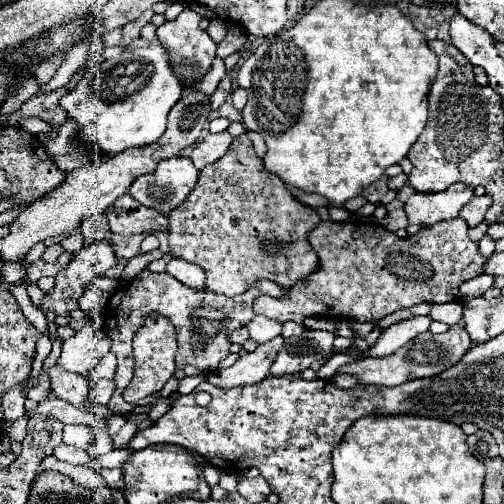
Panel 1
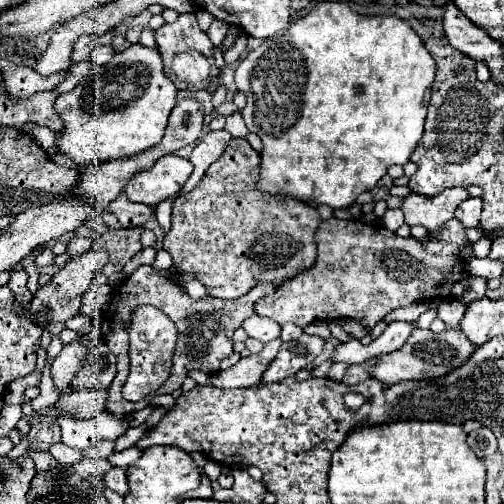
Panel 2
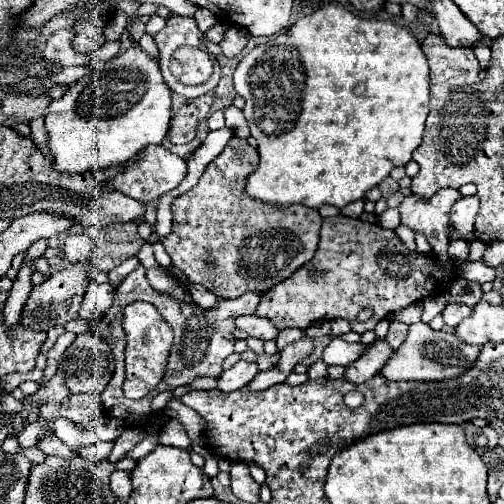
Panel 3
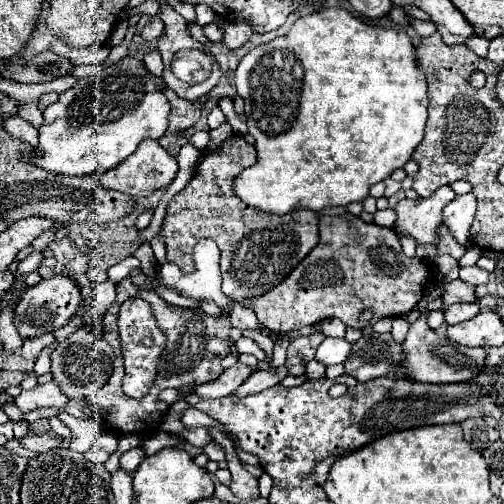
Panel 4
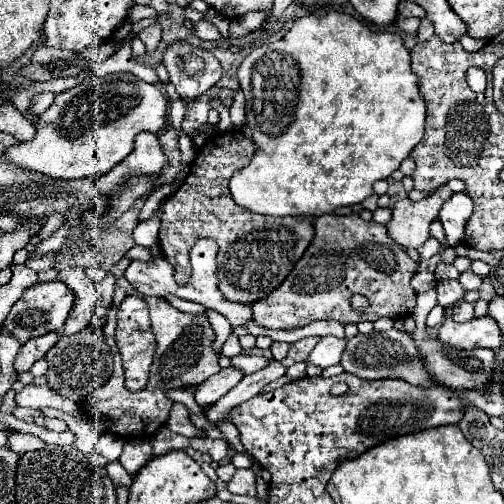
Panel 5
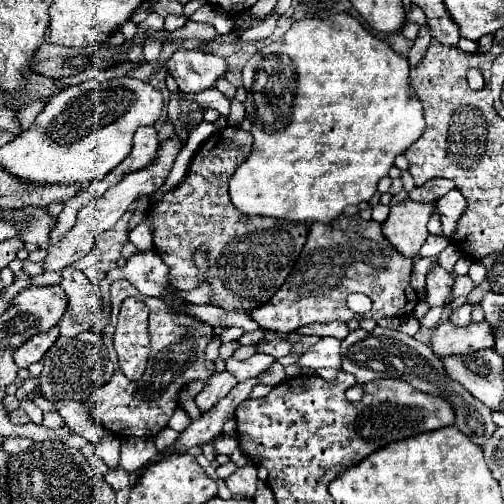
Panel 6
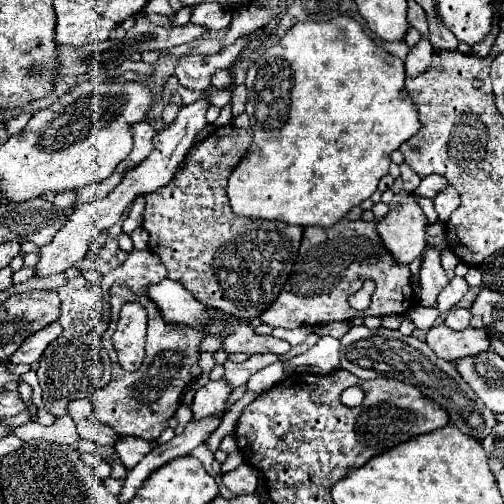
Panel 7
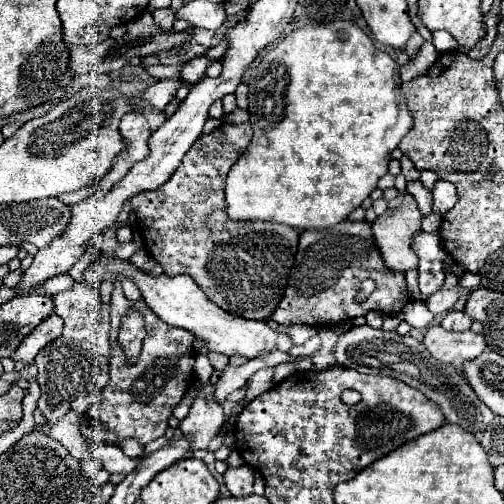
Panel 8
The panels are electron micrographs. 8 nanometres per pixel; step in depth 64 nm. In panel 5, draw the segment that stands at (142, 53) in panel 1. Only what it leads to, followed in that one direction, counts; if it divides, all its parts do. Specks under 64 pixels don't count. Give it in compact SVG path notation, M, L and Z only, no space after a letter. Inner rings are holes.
M116 72L102 78L88 76L78 86L60 92L54 104L40 114L36 138L8 148L6 158L20 168L52 178L96 180L134 150L138 132L158 134L166 128L166 114L168 102L164 94L132 72Z

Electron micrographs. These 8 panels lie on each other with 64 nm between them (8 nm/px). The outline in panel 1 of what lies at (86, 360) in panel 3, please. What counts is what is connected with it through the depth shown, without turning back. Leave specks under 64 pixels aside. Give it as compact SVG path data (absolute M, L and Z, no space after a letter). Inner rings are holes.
M108 352L102 358L102 378L112 378L116 370L116 356L112 356L112 352Z

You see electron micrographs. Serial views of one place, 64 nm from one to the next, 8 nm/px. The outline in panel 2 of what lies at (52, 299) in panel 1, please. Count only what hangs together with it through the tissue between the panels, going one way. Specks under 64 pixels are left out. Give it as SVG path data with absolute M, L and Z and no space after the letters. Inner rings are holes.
M90 248L88 252L72 258L60 272L56 272L52 276L52 282L48 286L42 286L30 304L30 312L32 312L32 322L38 326L46 326L50 322L66 322L68 318L76 316L80 310L80 302L84 292L90 288L94 274L102 272L102 268L108 264L108 254L104 252L104 248Z

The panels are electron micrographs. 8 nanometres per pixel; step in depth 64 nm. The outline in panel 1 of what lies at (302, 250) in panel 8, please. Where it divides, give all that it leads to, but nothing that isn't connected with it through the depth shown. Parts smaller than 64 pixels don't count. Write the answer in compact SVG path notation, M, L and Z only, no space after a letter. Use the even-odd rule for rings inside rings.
M462 218L444 220L400 240L382 226L352 222L320 222L308 236L312 248L318 250L320 268L300 284L294 284L282 298L260 296L254 302L256 314L282 324L288 320L304 324L306 316L378 322L396 310L412 308L420 302L460 302L460 284L484 274L488 264L488 258L478 250L478 242L468 238L468 224Z

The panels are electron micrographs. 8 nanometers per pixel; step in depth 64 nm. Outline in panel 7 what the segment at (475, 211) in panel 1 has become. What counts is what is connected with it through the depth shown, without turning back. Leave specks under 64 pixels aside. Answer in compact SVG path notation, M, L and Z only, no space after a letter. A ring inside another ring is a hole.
M448 186L444 192L440 192L440 194L434 198L434 206L436 206L436 212L438 212L440 220L442 220L444 224L448 224L450 214L460 206L460 194L458 194L452 186Z

